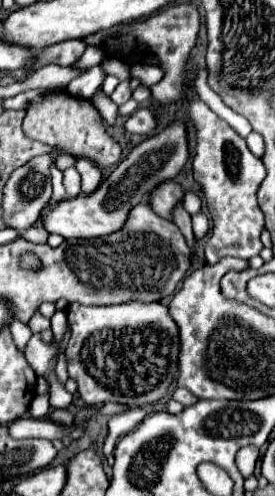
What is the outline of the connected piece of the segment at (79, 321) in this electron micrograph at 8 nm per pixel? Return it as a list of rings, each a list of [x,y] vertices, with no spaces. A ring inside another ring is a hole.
[[[71,303],[67,307],[67,319],[71,323],[71,339],[67,345],[69,377],[79,383],[81,399],[87,405],[121,403],[129,407],[141,407],[155,403],[167,395],[169,385],[175,381],[179,367],[179,327],[171,319],[167,305],[163,303],[119,303],[103,307],[85,307]]]

